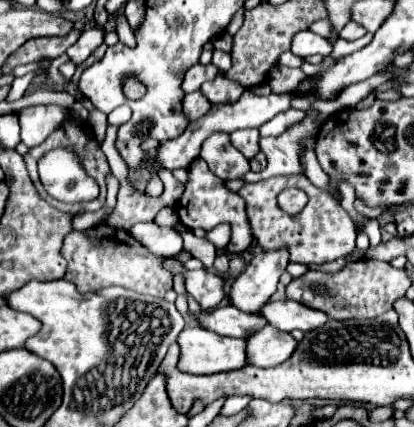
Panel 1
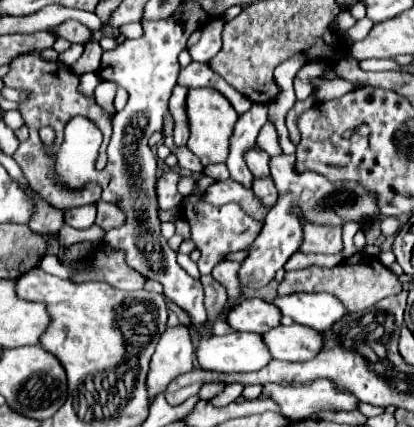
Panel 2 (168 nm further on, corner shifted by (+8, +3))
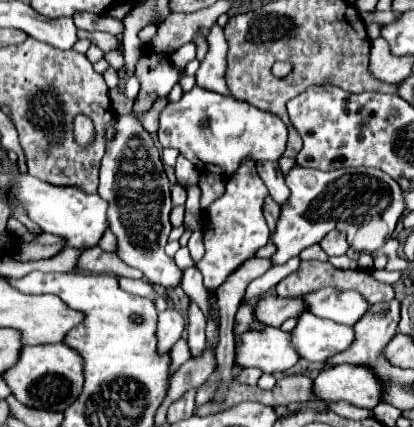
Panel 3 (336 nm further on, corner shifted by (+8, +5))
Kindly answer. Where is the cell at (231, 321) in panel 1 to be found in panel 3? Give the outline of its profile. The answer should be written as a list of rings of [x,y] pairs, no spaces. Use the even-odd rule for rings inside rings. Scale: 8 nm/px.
[[[270,295],[258,299],[256,303],[256,321],[260,325],[280,327],[288,317],[300,317],[300,313],[304,313],[304,303],[300,297],[282,299],[278,295]]]

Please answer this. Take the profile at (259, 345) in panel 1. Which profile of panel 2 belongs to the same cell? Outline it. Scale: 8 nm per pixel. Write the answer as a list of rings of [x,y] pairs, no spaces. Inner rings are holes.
[[[292,323],[290,327],[276,327],[264,335],[264,343],[274,359],[282,361],[310,361],[324,347],[324,335],[312,327]]]

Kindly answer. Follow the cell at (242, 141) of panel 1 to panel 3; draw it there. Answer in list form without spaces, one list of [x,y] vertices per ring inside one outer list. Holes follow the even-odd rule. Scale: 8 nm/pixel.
[[[260,161],[260,163],[256,163],[256,169],[258,169],[264,185],[268,187],[270,195],[274,197],[274,201],[278,205],[284,205],[288,199],[288,187],[284,185],[284,177],[282,177],[278,161]]]

